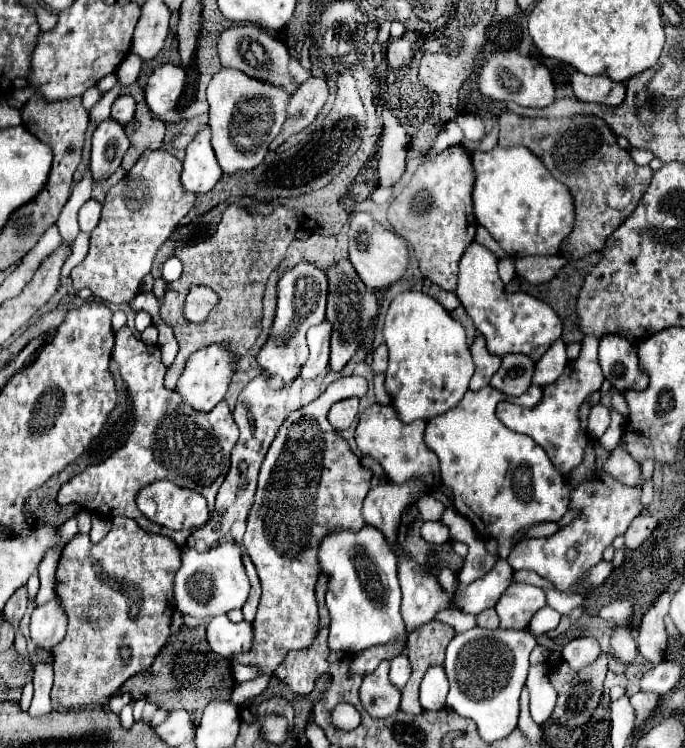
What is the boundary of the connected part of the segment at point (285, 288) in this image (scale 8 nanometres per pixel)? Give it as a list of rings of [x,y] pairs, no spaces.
[[[299,263],[281,275],[281,279],[277,281],[277,307],[273,327],[267,343],[255,357],[267,377],[281,377],[283,383],[291,383],[301,373],[301,367],[309,357],[305,335],[309,327],[319,325],[325,319],[325,299],[327,279],[323,275],[323,269],[309,263]]]

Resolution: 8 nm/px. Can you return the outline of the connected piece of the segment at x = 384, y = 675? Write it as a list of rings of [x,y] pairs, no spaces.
[[[381,661],[373,673],[365,675],[359,697],[365,711],[375,719],[385,719],[399,711],[401,691],[389,681],[389,661]]]

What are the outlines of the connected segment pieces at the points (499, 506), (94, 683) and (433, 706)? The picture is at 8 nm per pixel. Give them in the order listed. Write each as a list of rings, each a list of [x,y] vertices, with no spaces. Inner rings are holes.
[[[531,385],[527,393],[519,397],[509,397],[493,387],[483,387],[479,391],[467,391],[463,401],[453,407],[449,413],[433,417],[427,421],[425,429],[425,445],[437,455],[441,463],[441,479],[443,485],[453,489],[453,505],[455,509],[473,521],[475,531],[481,539],[495,539],[497,541],[497,555],[499,559],[507,559],[511,547],[521,539],[521,535],[539,523],[559,521],[569,505],[569,485],[561,473],[553,467],[547,453],[537,445],[531,437],[521,433],[513,433],[507,429],[495,415],[495,407],[499,401],[519,403],[521,407],[533,407],[541,401],[541,387]]]
[[[113,517],[111,531],[101,543],[91,543],[89,535],[77,533],[63,549],[55,593],[67,615],[67,635],[53,647],[55,659],[55,685],[53,685],[53,703],[67,707],[77,707],[83,703],[105,701],[133,675],[143,673],[151,667],[155,655],[161,651],[169,637],[171,615],[175,613],[173,599],[173,579],[181,567],[183,547],[175,541],[145,533],[129,517]]]
[[[443,665],[427,669],[421,681],[421,705],[424,710],[438,711],[446,706],[449,681]]]

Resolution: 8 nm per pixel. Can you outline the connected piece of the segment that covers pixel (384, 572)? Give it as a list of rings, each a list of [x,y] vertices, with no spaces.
[[[365,525],[359,531],[337,529],[321,539],[317,553],[319,569],[327,575],[327,609],[331,613],[329,647],[333,651],[359,653],[373,645],[385,645],[405,633],[399,613],[401,589],[397,579],[397,559],[385,535]]]

